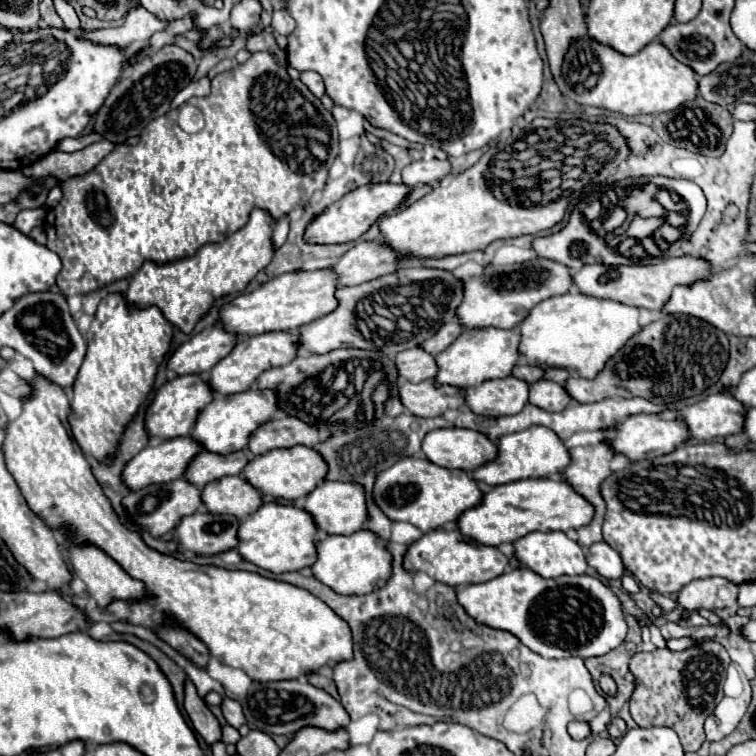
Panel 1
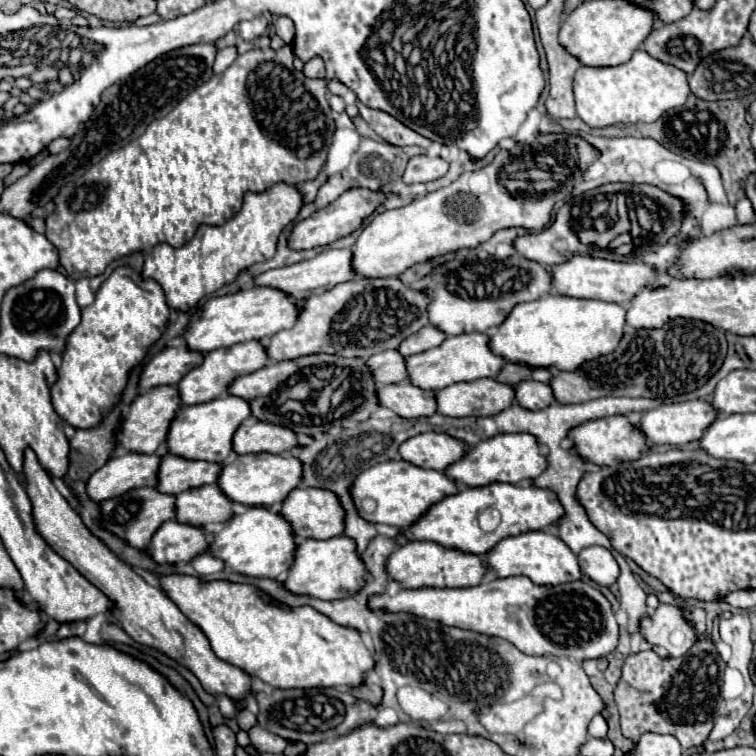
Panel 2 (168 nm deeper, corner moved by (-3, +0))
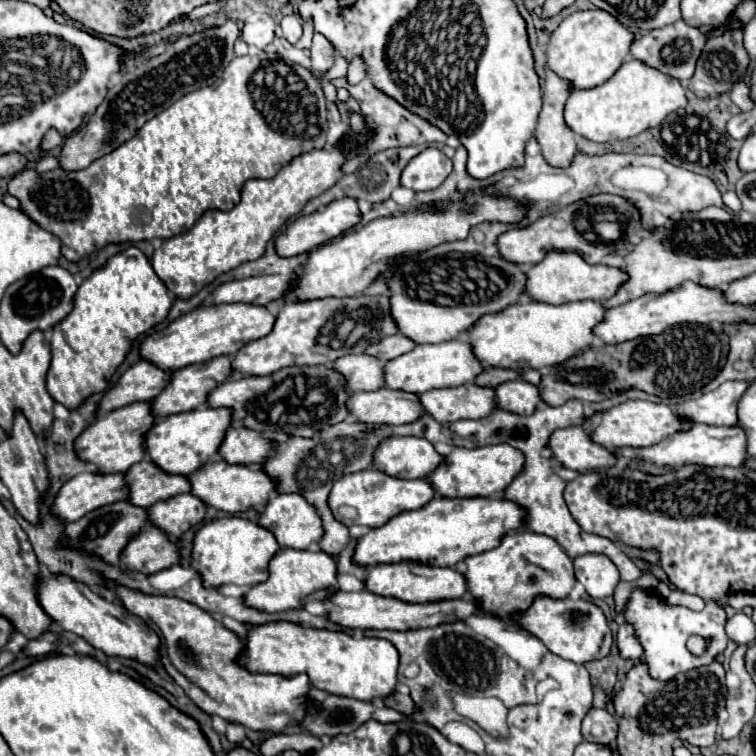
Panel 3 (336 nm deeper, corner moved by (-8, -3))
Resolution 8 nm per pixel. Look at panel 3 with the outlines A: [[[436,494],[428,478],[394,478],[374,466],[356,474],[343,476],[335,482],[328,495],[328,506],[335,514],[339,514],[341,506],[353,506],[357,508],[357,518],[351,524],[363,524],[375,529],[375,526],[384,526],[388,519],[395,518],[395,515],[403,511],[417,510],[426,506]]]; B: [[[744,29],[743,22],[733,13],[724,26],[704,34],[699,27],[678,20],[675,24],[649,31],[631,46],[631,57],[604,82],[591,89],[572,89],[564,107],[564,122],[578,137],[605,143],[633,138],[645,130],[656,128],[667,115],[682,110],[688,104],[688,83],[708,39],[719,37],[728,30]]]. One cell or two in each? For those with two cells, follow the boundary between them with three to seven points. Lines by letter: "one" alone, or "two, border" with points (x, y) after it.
A: one
B: two, border (631, 57), (642, 60), (652, 67), (675, 77), (686, 88)

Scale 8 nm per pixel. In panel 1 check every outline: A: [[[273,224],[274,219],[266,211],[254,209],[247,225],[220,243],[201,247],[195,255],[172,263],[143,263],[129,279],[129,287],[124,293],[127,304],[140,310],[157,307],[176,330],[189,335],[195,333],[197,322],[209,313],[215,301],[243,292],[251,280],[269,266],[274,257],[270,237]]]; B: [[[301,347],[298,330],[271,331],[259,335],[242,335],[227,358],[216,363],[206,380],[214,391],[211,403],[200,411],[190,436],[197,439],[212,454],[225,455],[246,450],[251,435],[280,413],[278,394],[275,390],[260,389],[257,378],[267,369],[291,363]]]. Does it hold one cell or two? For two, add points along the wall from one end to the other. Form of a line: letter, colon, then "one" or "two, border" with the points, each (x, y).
A: one
B: two, border (256, 385), (232, 394), (214, 394)

